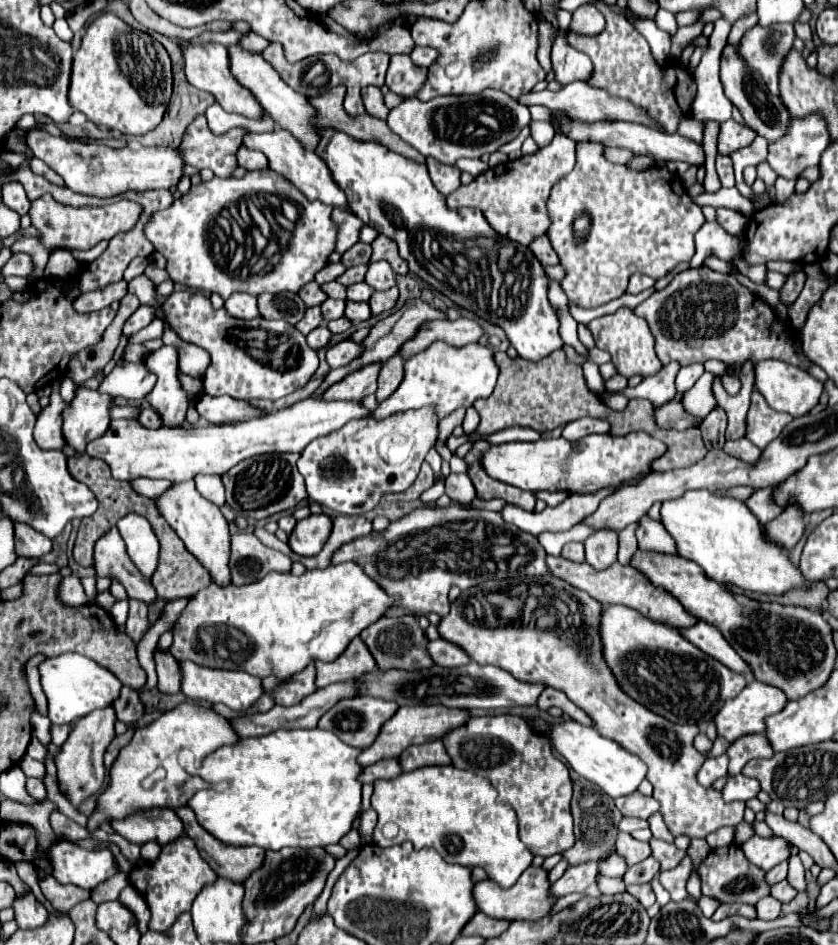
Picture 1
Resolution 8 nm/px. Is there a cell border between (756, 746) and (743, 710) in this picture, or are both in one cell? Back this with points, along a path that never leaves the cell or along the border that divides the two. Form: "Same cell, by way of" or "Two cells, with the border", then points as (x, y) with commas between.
Two cells, with the border (730, 744), (733, 741), (736, 741), (739, 737), (745, 735), (757, 733), (764, 734)

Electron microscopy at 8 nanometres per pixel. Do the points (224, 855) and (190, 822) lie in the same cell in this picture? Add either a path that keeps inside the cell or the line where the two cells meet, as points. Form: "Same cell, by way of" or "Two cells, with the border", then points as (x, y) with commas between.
Same cell, by way of (202, 844)

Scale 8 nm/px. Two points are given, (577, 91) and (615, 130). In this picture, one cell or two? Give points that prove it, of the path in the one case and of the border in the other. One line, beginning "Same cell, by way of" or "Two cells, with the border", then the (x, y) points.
Two cells, with the border (552, 114), (563, 114), (566, 115), (566, 118), (581, 123), (619, 120), (642, 123), (643, 125), (658, 129)

